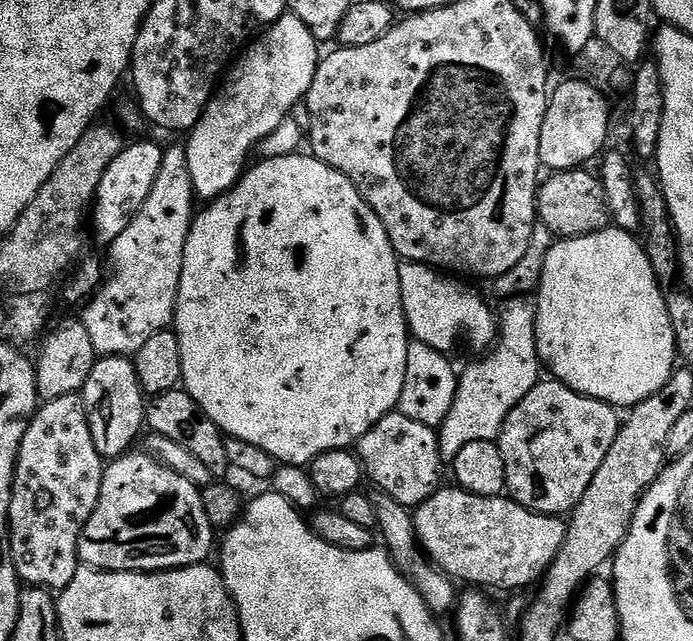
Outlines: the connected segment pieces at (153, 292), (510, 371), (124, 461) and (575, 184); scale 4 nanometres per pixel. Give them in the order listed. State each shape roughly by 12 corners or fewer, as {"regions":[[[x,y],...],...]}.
{"regions":[[[183,143],[83,305],[97,357],[176,319],[198,197]],[[537,293],[505,299],[437,433],[450,462],[497,441],[540,382]],[[147,451],[105,467],[81,561],[205,563],[201,489]],[[595,171],[552,172],[536,193],[556,238],[613,223]]]}

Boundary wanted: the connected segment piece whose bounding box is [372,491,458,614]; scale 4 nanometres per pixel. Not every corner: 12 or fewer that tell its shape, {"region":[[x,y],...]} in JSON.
{"region":[[372,496],[378,532],[434,614],[451,613],[457,585],[416,538],[413,509]]}

